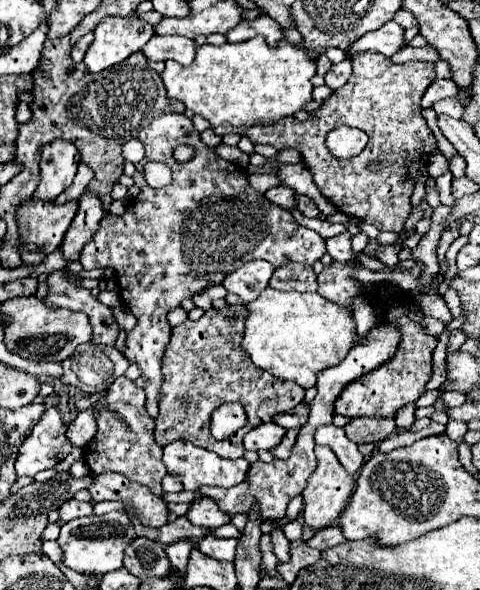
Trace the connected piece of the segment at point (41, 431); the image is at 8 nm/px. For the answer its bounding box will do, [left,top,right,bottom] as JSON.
[16,393,72,475]

